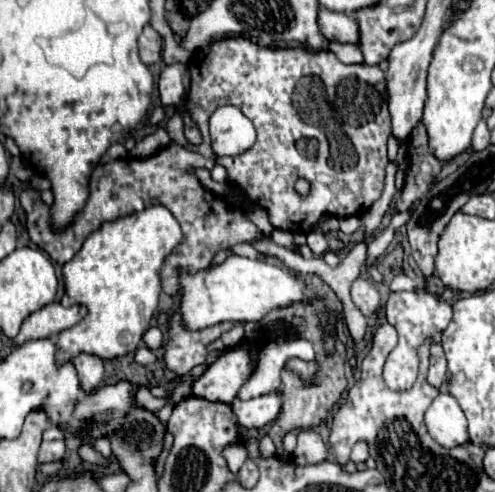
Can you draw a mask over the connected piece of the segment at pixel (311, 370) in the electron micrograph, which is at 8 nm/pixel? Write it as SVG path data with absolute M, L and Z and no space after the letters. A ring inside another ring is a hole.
M290 359L286 365L306 381L316 373L316 367L318 367L314 361L300 361L300 359Z

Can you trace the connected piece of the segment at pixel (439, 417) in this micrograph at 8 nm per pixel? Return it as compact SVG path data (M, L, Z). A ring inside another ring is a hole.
M440 393L426 411L428 433L446 449L464 445L468 441L466 417L458 401L450 393Z

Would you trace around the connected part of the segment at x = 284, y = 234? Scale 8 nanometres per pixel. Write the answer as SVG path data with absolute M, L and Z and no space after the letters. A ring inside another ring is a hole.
M274 229L274 233L272 233L272 237L270 237L276 245L282 245L282 247L286 247L286 249L292 249L294 245L292 245L292 233L288 233L288 231L280 231L280 229Z

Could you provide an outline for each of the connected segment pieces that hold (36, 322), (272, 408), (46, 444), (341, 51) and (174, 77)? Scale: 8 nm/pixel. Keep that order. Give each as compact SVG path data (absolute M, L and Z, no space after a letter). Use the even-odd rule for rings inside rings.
M48 303L44 309L32 313L32 317L28 317L24 321L16 339L8 341L4 335L2 335L2 339L8 347L22 345L30 339L56 339L64 329L70 329L72 325L82 321L86 317L86 313L88 313L88 309L84 305L64 307L60 303Z
M270 391L266 395L254 397L250 401L240 401L235 403L235 398L231 403L234 415L238 417L238 423L246 427L248 431L262 429L268 423L276 419L276 415L282 409L282 393L280 391Z
M42 441L40 445L40 453L38 453L38 461L40 463L48 463L48 461L58 461L62 459L66 453L66 441Z
M330 43L330 51L344 63L362 63L362 53L352 43Z
M174 63L174 65L168 65L160 73L158 91L160 91L160 99L162 99L164 107L180 107L184 103L184 97L186 97L184 75L186 75L186 71L188 71L186 65Z

